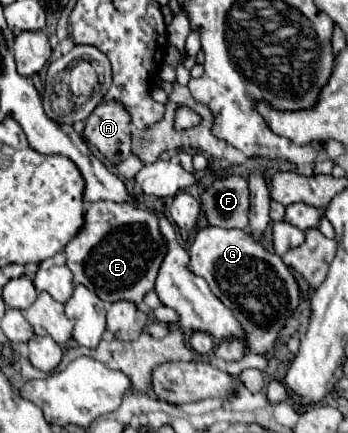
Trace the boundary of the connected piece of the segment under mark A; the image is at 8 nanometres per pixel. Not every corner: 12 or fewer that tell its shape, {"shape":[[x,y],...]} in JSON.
{"shape":[[103,101],[83,137],[111,163],[131,155],[127,113]]}

